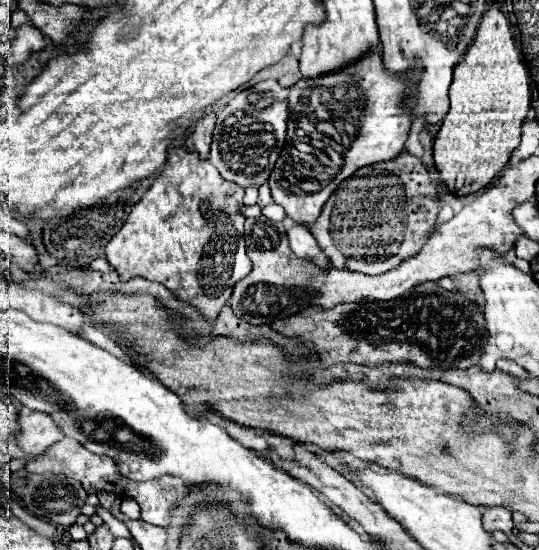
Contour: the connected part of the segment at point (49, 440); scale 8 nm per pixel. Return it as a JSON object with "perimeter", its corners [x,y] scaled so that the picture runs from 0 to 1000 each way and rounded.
{"perimeter":[[[45,738],[33,745],[33,775],[37,785],[30,804],[52,829],[71,829],[119,796],[115,782],[96,767],[96,760],[89,760],[89,753],[63,753]]]}

